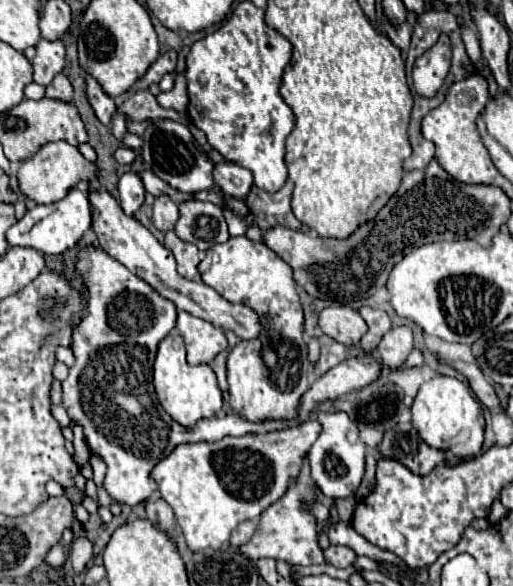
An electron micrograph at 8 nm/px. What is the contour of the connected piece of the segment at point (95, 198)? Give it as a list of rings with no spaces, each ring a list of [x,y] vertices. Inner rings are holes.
[[[106,190],[92,192],[92,230],[94,230],[102,250],[106,250],[120,264],[124,264],[132,274],[146,280],[164,298],[172,300],[178,310],[186,310],[202,320],[212,322],[214,326],[218,326],[222,330],[232,330],[238,338],[244,338],[244,340],[256,338],[260,334],[262,324],[260,324],[260,316],[256,312],[252,312],[244,304],[232,304],[232,302],[224,300],[216,290],[212,290],[204,282],[194,282],[194,280],[182,278],[176,272],[176,260],[174,260],[172,252],[168,252],[138,220],[128,218],[122,212],[120,204]]]

